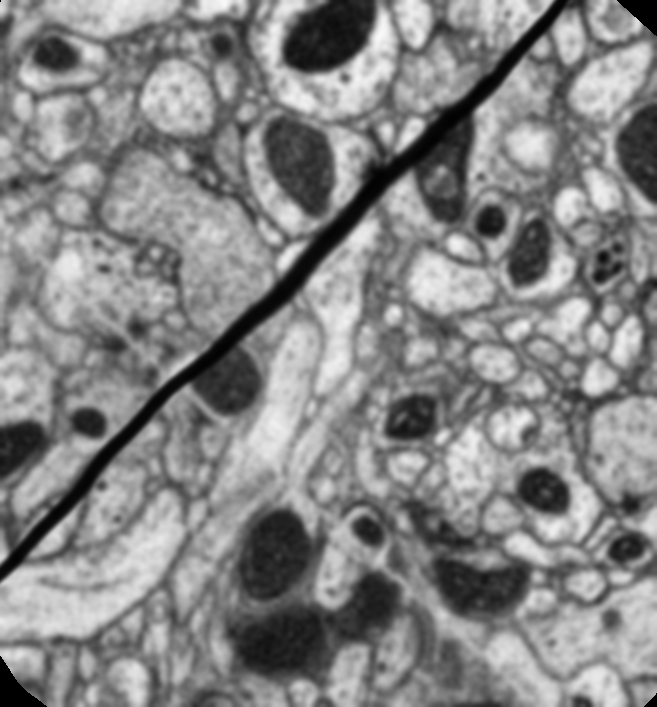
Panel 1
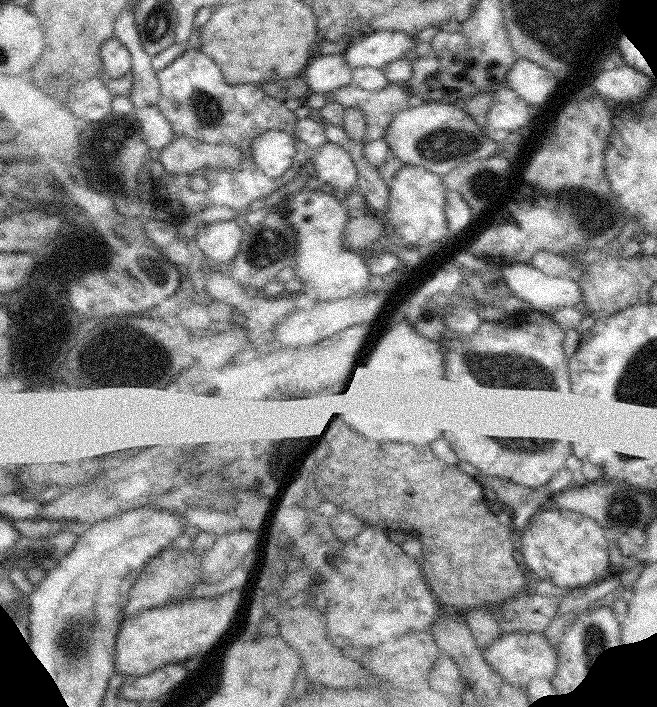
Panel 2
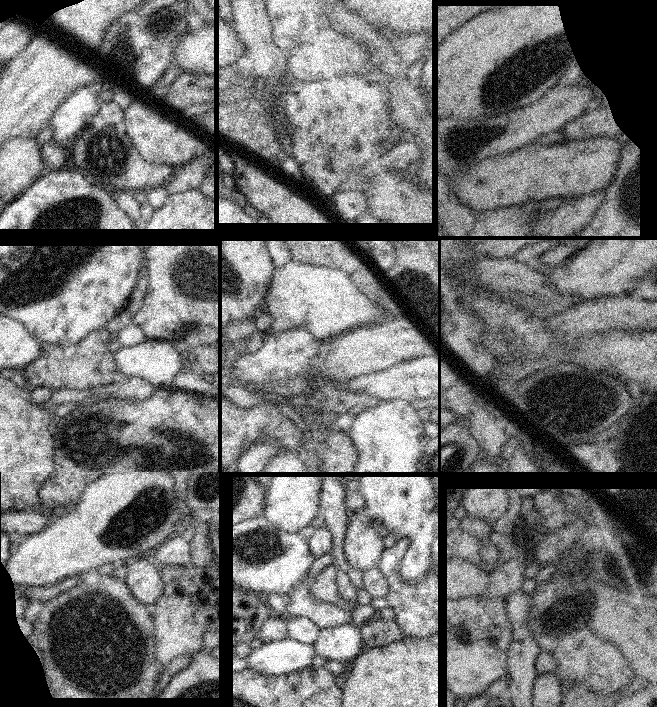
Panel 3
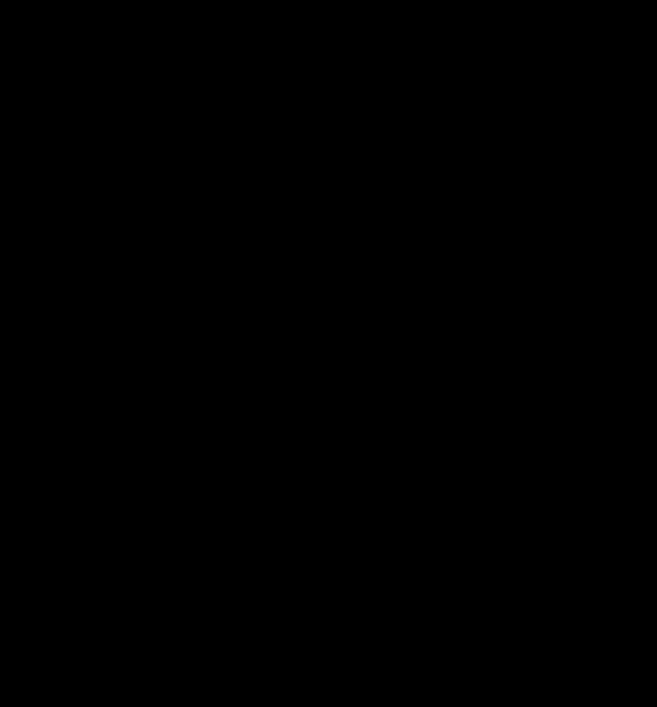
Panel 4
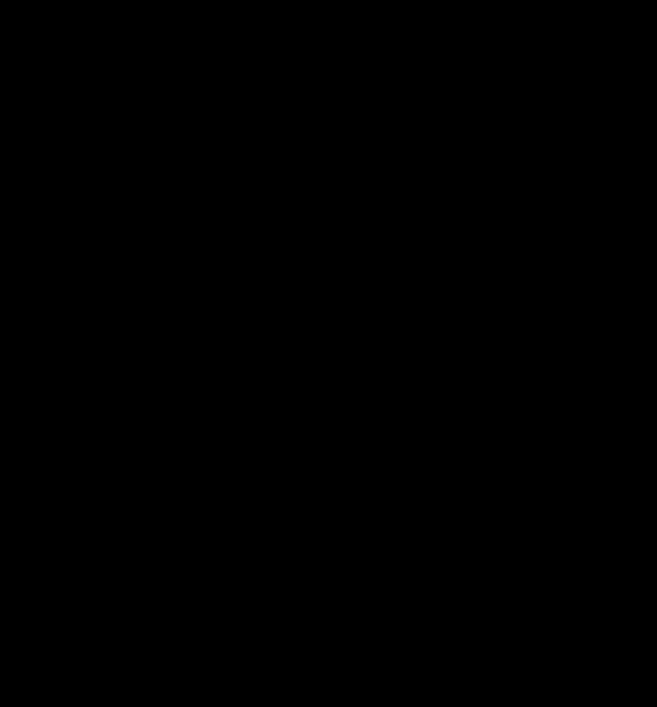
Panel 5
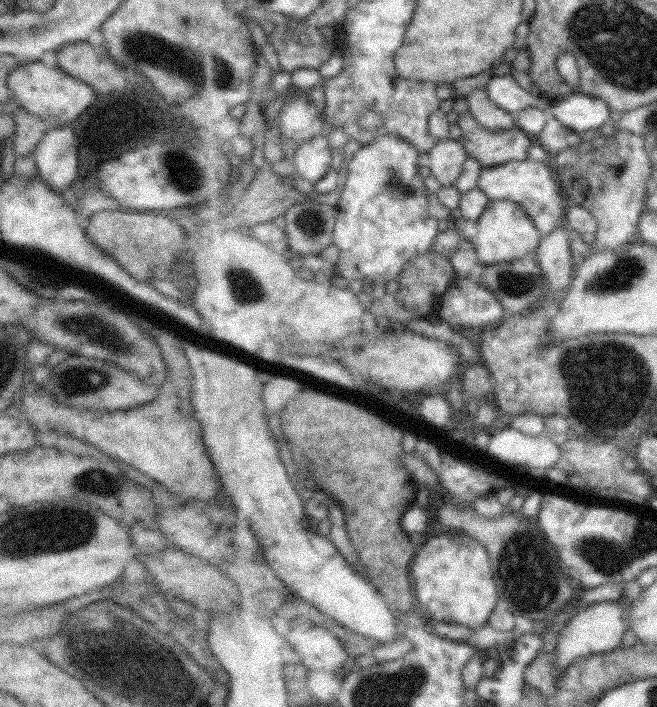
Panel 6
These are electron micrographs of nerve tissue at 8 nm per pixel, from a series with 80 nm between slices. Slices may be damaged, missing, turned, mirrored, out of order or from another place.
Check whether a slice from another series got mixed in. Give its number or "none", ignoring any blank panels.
none

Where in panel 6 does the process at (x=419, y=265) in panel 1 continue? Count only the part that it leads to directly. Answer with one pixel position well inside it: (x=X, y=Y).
(x=507, y=232)

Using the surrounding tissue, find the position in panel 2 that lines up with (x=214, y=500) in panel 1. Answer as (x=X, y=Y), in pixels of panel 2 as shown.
(x=177, y=477)

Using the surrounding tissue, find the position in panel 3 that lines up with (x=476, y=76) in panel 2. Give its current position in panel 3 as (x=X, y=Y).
(x=194, y=597)

